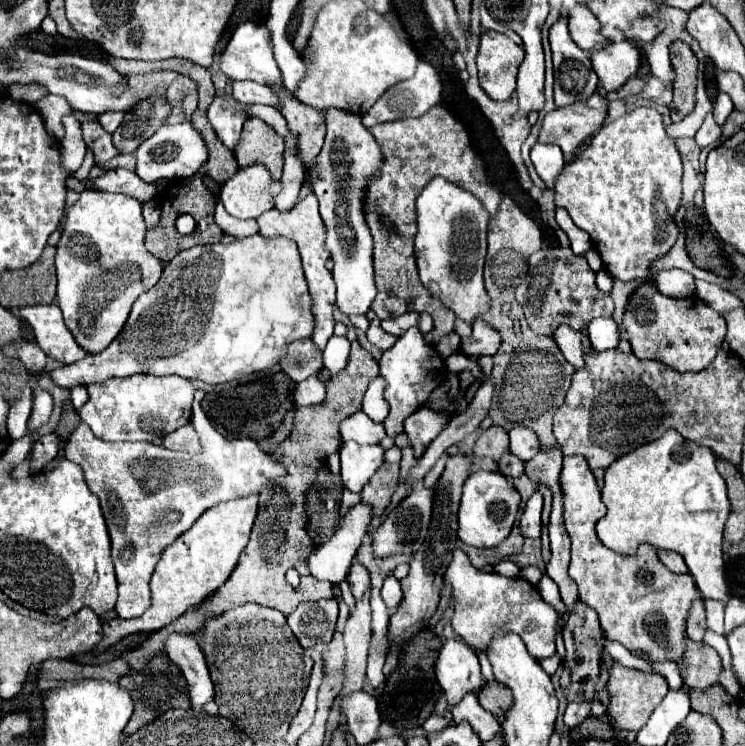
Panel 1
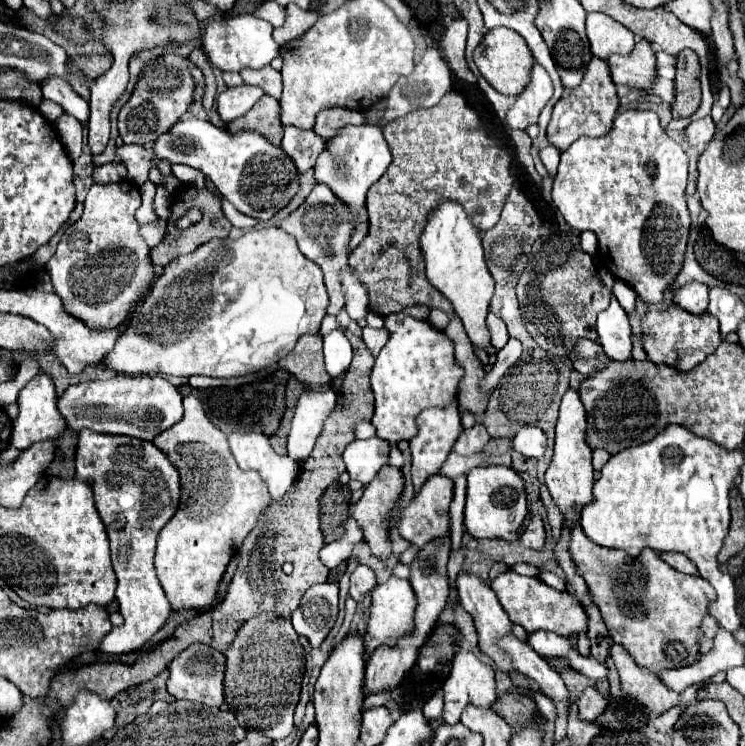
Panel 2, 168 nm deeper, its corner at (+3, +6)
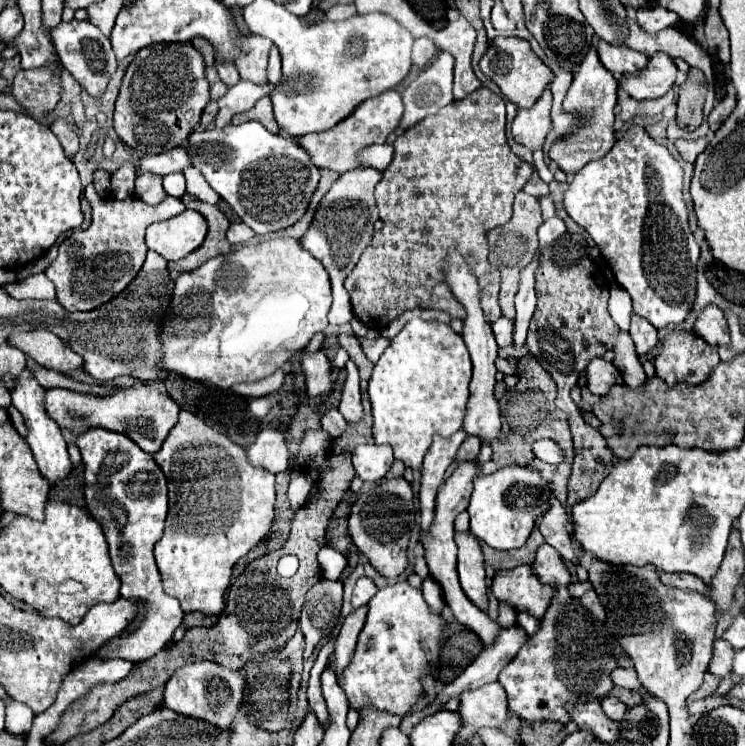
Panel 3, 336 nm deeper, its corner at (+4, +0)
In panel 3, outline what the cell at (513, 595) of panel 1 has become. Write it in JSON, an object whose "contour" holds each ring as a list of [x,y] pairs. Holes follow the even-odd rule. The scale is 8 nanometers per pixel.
{"contour":[[[517,566],[511,570],[497,570],[493,578],[493,596],[499,602],[509,604],[517,612],[527,612],[537,620],[543,620],[555,588],[541,584],[533,578],[531,566]]]}

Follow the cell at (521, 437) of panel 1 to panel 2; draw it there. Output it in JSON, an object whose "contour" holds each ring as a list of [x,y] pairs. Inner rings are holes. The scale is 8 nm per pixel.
{"contour":[[[522,426],[514,438],[514,450],[526,458],[540,458],[546,450],[546,434],[536,426]]]}

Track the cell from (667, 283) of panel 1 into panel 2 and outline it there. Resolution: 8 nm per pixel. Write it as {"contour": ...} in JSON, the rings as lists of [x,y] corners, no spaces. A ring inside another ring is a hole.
{"contour":[[[700,282],[686,284],[680,290],[674,290],[674,302],[690,314],[704,314],[708,310],[708,286]]]}

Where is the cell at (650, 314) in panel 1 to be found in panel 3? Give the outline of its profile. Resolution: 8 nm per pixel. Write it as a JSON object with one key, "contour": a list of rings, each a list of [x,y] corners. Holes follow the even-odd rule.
{"contour":[[[673,330],[661,342],[661,350],[655,356],[653,364],[657,376],[663,378],[669,386],[675,386],[677,382],[701,384],[703,380],[707,380],[711,370],[719,364],[719,354],[717,354],[717,346],[707,344],[701,336],[693,334],[691,330]]]}

